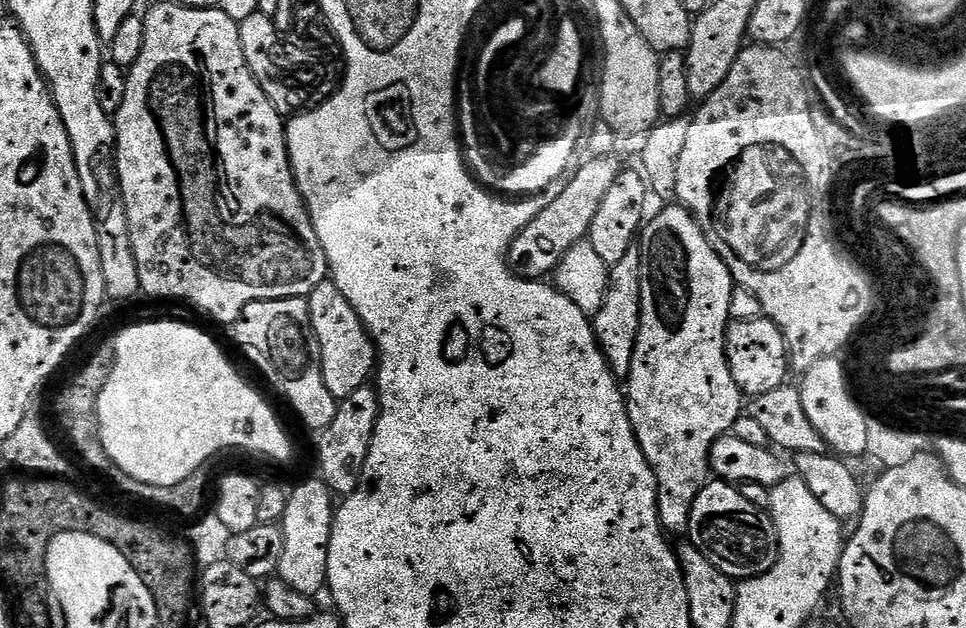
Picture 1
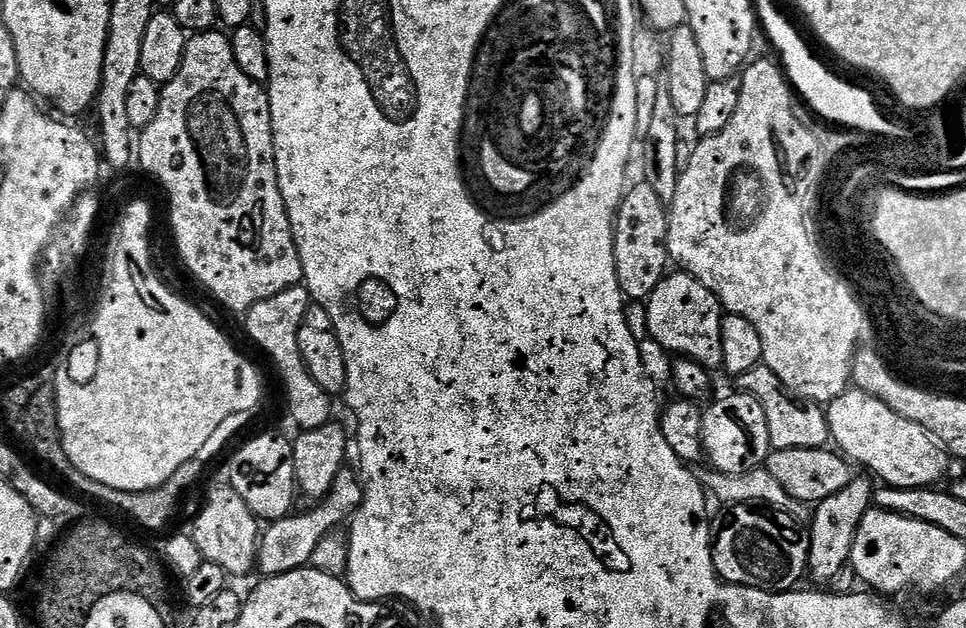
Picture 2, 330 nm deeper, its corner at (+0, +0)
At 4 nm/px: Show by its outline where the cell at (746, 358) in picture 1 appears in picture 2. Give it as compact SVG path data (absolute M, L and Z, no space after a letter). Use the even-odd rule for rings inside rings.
M676 270L665 275L662 282L648 295L648 335L651 343L656 343L658 347L665 348L668 352L677 352L677 357L685 360L693 360L696 364L701 364L703 368L709 370L723 369L722 362L722 322L725 313L720 307L720 300L702 282L698 282L691 274L683 270Z

